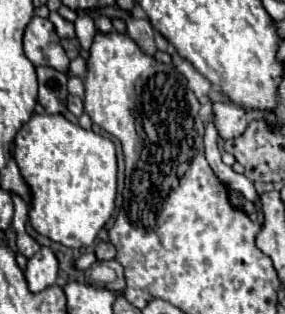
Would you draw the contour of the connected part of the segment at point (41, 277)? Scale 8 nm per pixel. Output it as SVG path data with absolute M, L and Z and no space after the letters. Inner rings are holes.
M40 247L40 251L32 259L28 259L24 275L32 293L38 293L54 285L58 277L58 259L54 251L50 247Z

